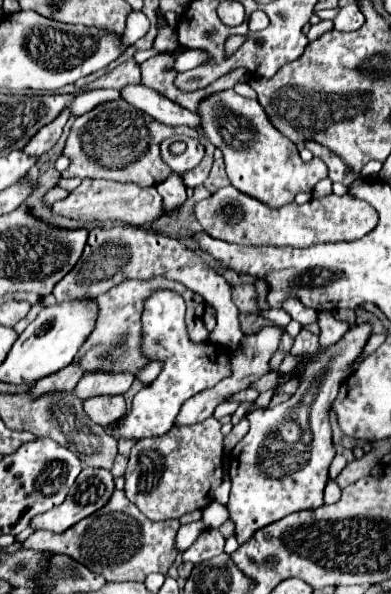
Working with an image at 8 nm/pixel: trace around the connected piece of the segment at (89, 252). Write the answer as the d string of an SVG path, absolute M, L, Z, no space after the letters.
M132 225L124 227L96 227L88 235L86 249L80 257L80 261L74 265L74 269L56 283L52 295L56 301L66 299L82 299L82 295L102 295L110 287L122 283L124 279L150 279L154 275L164 275L172 281L178 281L186 285L188 289L200 293L206 303L214 305L214 309L220 313L218 325L210 333L210 341L214 345L222 345L228 351L236 351L244 333L240 329L240 311L232 303L232 287L226 283L226 279L218 273L214 273L212 267L204 265L202 257L186 247L180 239L170 239L154 229L136 229Z

